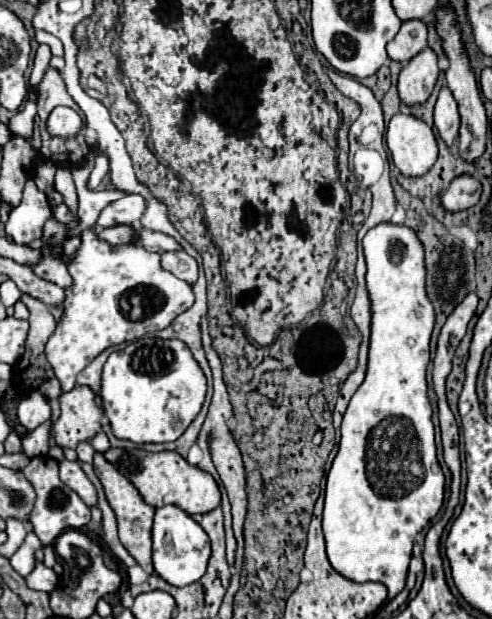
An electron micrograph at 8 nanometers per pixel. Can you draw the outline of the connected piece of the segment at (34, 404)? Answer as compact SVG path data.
M34 390L30 394L26 394L20 404L18 404L18 422L28 430L32 432L34 428L38 428L40 424L44 424L46 420L50 420L50 404L46 402L46 398Z

